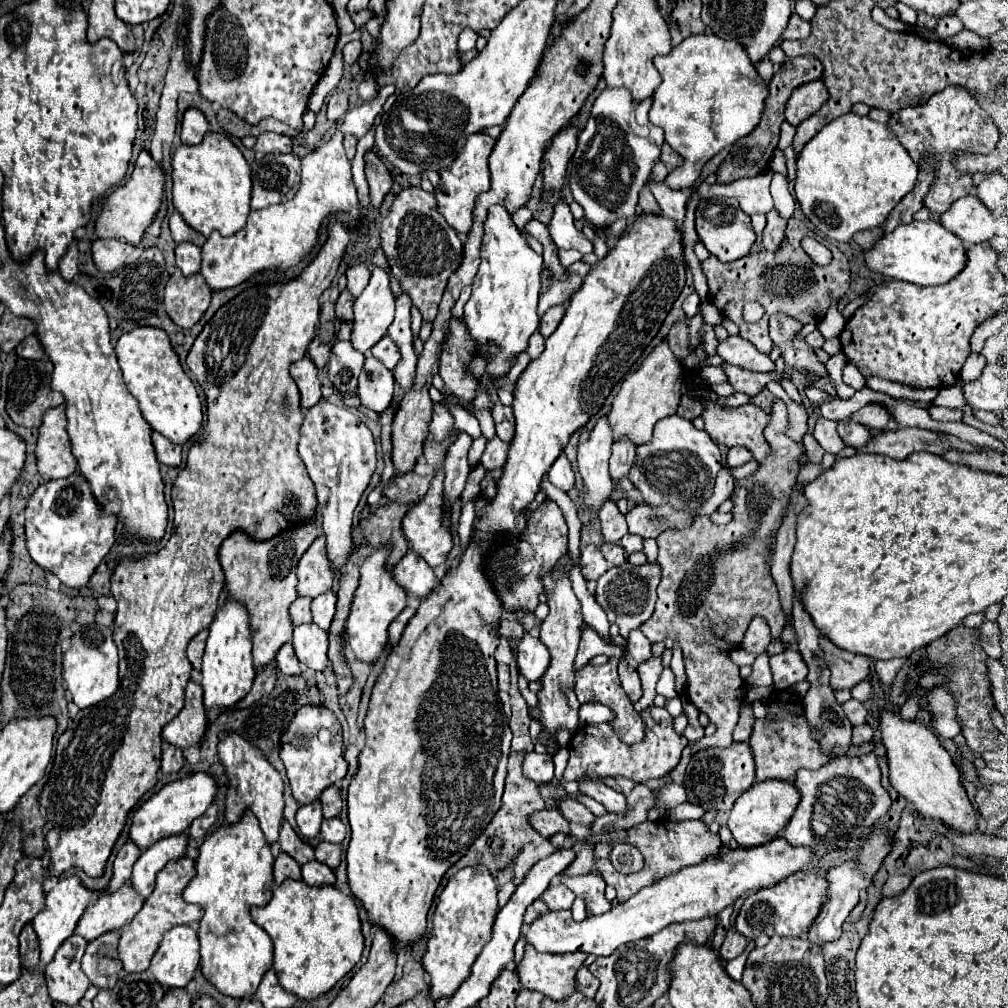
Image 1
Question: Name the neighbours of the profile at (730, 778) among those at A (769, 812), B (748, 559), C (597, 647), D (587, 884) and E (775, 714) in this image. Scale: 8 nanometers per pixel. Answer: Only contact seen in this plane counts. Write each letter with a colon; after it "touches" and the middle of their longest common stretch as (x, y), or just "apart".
A: touches (740, 795)
B: touches (713, 746)
C: apart
D: apart
E: touches (753, 761)

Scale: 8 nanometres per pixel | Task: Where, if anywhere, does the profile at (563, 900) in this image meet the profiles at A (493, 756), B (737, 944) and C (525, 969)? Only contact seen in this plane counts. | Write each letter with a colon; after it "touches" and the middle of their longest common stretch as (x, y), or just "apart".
A: apart
B: apart
C: apart

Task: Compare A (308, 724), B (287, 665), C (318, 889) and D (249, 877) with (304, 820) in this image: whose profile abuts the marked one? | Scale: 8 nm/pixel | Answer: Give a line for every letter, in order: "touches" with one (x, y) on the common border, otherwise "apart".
A: touches (309, 803)
B: apart
C: apart
D: apart

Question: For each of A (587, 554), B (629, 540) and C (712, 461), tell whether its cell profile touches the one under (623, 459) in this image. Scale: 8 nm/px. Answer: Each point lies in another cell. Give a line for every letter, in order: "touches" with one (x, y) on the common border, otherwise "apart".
A: apart
B: apart
C: touches (633, 461)

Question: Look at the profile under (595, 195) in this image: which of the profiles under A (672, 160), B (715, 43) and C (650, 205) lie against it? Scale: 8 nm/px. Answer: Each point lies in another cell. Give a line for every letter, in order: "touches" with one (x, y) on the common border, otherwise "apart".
A: touches (660, 151)
B: touches (654, 123)
C: touches (638, 196)

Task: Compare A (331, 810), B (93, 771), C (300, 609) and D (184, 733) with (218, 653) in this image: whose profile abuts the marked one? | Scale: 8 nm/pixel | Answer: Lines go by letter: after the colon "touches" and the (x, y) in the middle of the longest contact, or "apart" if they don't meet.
A: apart
B: touches (215, 613)
C: apart
D: touches (202, 699)

